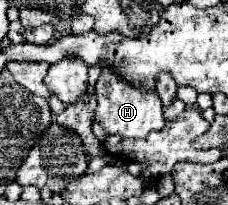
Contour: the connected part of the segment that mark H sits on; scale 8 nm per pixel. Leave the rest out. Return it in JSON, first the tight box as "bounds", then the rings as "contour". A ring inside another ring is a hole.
{"bounds":[94,70,166,138],"contour":[[[104,70],[96,82],[96,100],[98,100],[98,108],[94,120],[102,126],[102,130],[108,136],[116,134],[120,138],[146,138],[148,132],[162,130],[162,126],[166,126],[166,120],[162,116],[160,96],[154,90],[144,92],[130,86],[110,70]]]}

